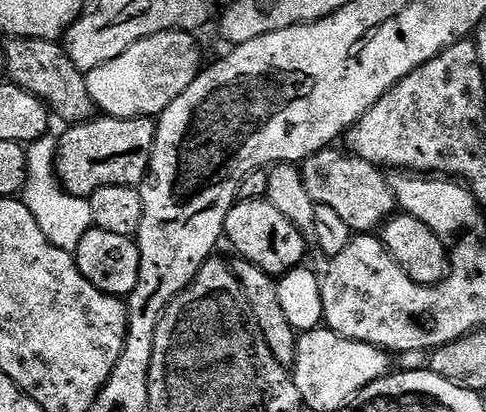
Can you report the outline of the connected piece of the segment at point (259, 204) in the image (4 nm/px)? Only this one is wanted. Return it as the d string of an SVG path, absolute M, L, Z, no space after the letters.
M267 199L239 200L234 204L232 211L228 211L224 237L227 242L230 240L231 247L238 252L241 260L256 263L256 267L271 275L281 275L305 262L302 260L306 257L307 239Z

